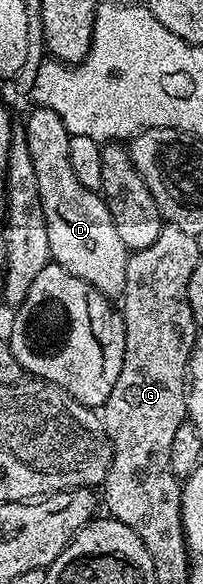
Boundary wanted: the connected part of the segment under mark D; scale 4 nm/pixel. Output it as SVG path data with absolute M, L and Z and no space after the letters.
M32 108L32 113L25 120L29 155L33 155L33 171L37 171L37 183L41 187L41 207L45 211L45 223L49 231L49 251L51 261L59 265L69 275L77 275L77 279L85 279L97 291L112 299L122 298L125 291L125 267L129 251L125 243L121 243L117 227L113 227L113 215L109 215L109 207L102 196L89 187L81 187L77 175L73 175L73 166L69 164L69 139L65 123L61 123L61 115L53 115L48 109Z

